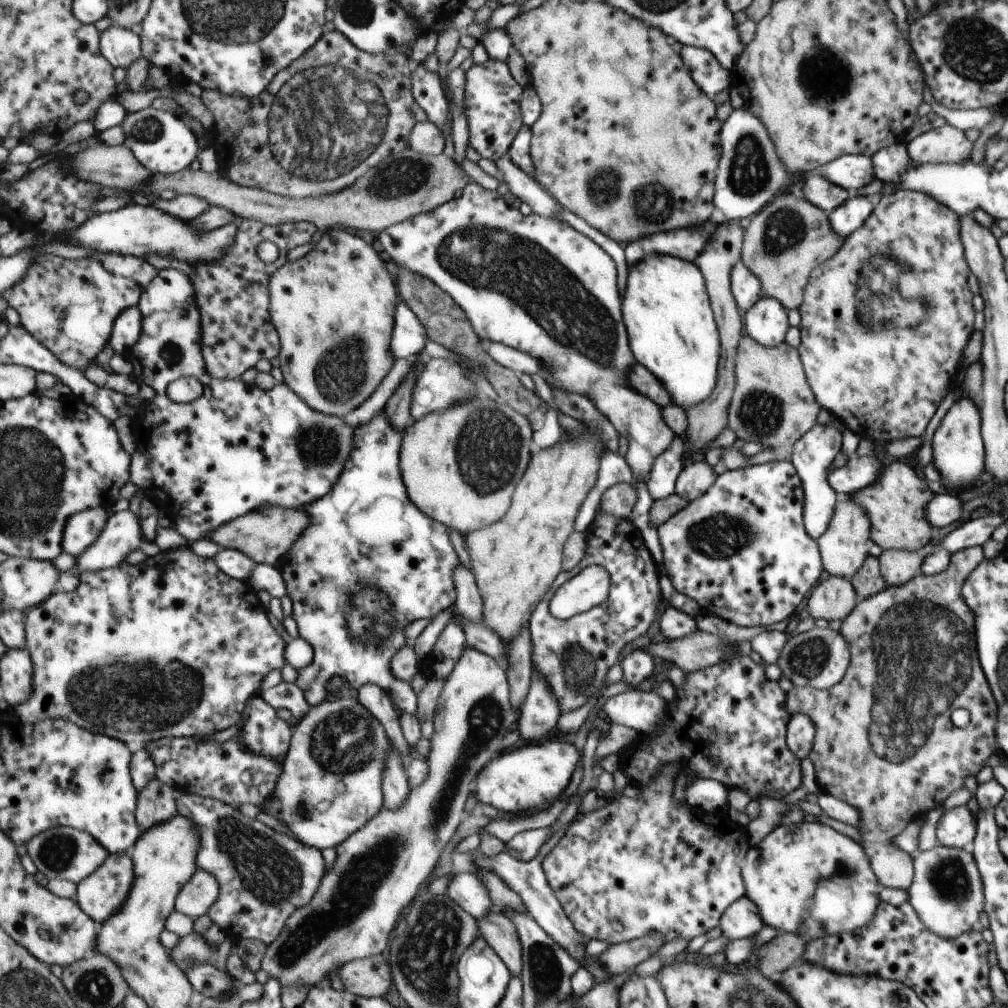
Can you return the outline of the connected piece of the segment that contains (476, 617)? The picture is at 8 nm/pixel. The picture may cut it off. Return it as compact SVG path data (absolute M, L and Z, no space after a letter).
M465 566L457 567L456 588L458 588L458 599L455 601L454 608L459 616L466 621L482 622L483 598L479 592L478 582L475 581L474 573Z

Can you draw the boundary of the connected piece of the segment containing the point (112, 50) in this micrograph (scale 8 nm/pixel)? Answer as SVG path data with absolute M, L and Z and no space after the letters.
M114 25L102 34L103 54L115 68L129 70L144 56L140 31Z

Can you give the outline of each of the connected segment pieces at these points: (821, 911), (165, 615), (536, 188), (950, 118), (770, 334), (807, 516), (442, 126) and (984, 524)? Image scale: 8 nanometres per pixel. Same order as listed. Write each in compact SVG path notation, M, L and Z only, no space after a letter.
M818 820L779 825L747 853L742 865L746 896L759 909L764 925L779 933L799 935L806 942L858 931L872 924L878 908L878 876L874 876L868 858L862 845Z
M190 545L188 547L185 547L184 549L181 549L180 551L176 550L171 552L162 552L156 559L151 559L147 562L144 562L143 564L132 565L126 560L118 567L109 570L102 570L101 572L88 572L78 576L81 579L81 583L76 590L74 590L73 592L65 592L60 589L55 595L51 597L51 599L47 601L47 603L43 603L40 607L35 607L34 610L32 610L32 612L28 614L28 650L30 650L33 661L35 662L35 694L28 703L22 704L18 709L16 709L17 715L25 724L39 724L51 719L70 720L71 722L74 722L80 727L90 730L91 732L122 740L125 744L128 744L134 754L136 754L139 751L146 749L148 744L164 739L165 737L206 737L214 735L217 732L222 732L223 730L228 730L228 728L232 728L232 726L236 726L238 722L242 720L242 716L245 716L252 698L262 694L262 682L264 682L264 678L266 678L266 676L268 676L268 674L270 674L272 670L280 669L280 671L282 671L284 666L289 663L289 661L287 660L288 644L286 643L286 640L284 640L284 636L282 636L282 634L278 632L278 628L274 626L274 622L270 620L270 616L268 616L269 610L266 610L266 606L262 604L262 600L260 600L260 596L258 596L256 588L254 588L252 584L244 582L244 580L239 580L235 577L227 575L226 572L223 572L219 568L219 565L213 560L213 558L202 558L202 556L198 556L198 554L196 554L196 552L192 550Z
M508 156L501 157L496 164L499 178L509 187L510 193L521 203L528 204L534 215L561 220L562 207L532 176L522 172Z
M929 86L924 88L924 102L928 103L931 106L932 111L934 111L937 115L943 117L949 126L964 132L968 129L982 131L985 126L990 124L993 118L993 112L986 108L975 110L949 110L936 102Z
M762 296L754 306L742 313L747 336L764 347L780 347L788 330L790 315L774 298Z
M816 425L792 446L791 464L798 470L806 494L803 521L806 522L808 534L816 539L826 533L835 514L838 496L827 482L827 477L836 455L842 451L842 438L843 434L834 426Z
M424 64L414 66L412 72L415 102L424 110L428 121L441 131L445 140L448 140L452 130L448 122L449 102L442 88L442 78L437 72L426 70Z
M1004 515L982 516L982 518L974 518L974 520L966 519L942 538L938 549L955 554L957 551L969 547L982 547L992 537L994 530L1004 521Z

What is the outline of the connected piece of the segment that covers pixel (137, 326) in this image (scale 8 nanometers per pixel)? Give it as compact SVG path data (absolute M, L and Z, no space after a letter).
M139 306L129 307L116 322L111 346L118 352L122 353L136 347L142 334L142 324L146 313Z

